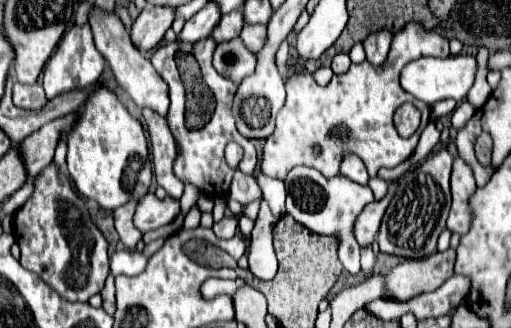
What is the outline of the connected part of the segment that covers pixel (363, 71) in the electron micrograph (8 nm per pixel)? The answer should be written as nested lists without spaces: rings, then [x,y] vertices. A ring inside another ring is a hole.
[[[410,21],[394,35],[388,59],[380,67],[366,61],[352,65],[348,73],[334,75],[326,87],[316,85],[310,73],[290,77],[286,81],[288,97],[276,117],[276,129],[264,143],[262,173],[276,179],[286,179],[290,169],[296,165],[306,165],[318,169],[324,177],[334,177],[338,175],[338,167],[334,167],[334,163],[338,163],[338,155],[342,151],[354,151],[364,161],[370,177],[376,177],[380,167],[392,169],[406,161],[414,153],[420,133],[430,121],[430,105],[422,103],[400,87],[400,71],[410,61],[428,55],[442,59],[448,57],[448,39],[428,31],[422,23]],[[402,103],[414,103],[422,113],[420,129],[408,139],[400,137],[392,123],[392,115]],[[312,145],[318,145],[320,153],[314,153]]]

